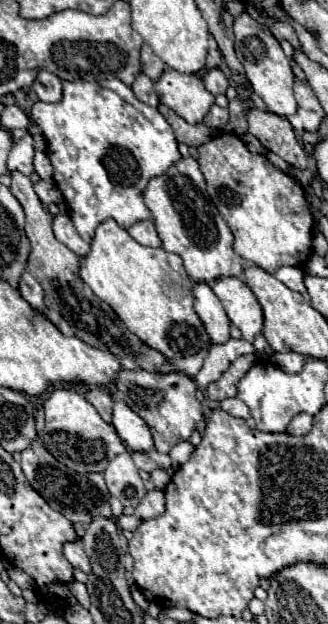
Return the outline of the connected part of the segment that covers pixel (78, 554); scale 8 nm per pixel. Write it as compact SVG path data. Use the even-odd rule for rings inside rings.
M74 541L74 543L64 545L64 555L66 555L66 559L72 563L74 569L80 569L80 571L84 571L84 573L92 573L90 561L88 561L88 557L86 557L80 541Z

